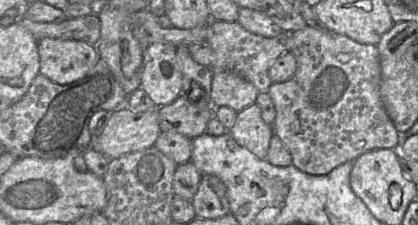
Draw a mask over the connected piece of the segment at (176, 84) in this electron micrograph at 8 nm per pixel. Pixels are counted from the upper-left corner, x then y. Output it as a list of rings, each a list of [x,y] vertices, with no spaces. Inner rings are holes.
[[[152,43],[143,51],[142,88],[156,107],[176,100],[182,92],[182,73],[176,47],[168,43]]]

